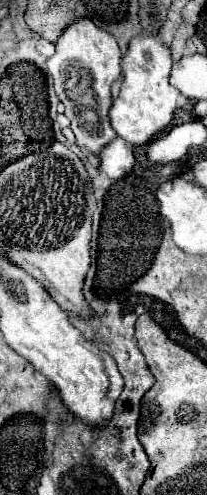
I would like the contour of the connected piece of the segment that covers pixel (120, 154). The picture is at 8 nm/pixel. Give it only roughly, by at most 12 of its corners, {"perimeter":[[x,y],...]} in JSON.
{"perimeter":[[115,137],[99,153],[99,171],[113,181],[135,165],[133,151]]}

